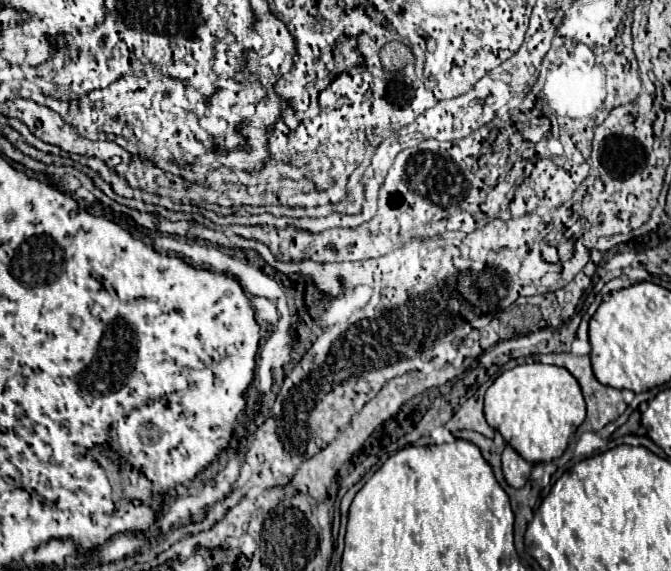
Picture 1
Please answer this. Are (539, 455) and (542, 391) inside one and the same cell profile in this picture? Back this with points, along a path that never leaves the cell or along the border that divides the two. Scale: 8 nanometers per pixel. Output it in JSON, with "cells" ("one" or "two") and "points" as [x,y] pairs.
{"cells":"one","points":[[542,456],[547,436]]}

